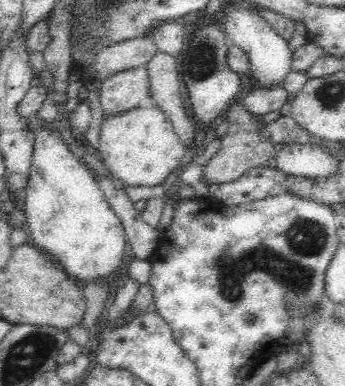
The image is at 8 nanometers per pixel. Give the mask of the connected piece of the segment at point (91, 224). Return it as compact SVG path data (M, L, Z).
M42 129L35 135L35 145L30 163L30 175L24 187L22 210L26 215L24 229L28 240L48 257L51 257L75 281L94 281L116 271L122 261L127 241L120 219L106 201L94 176L86 170L65 145L65 134L53 135Z

